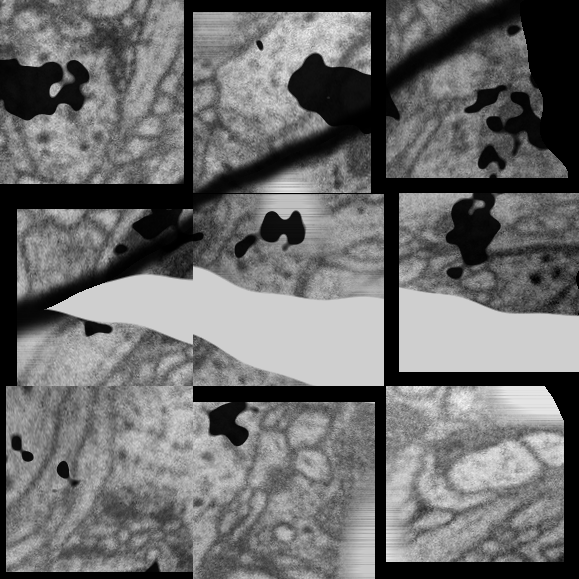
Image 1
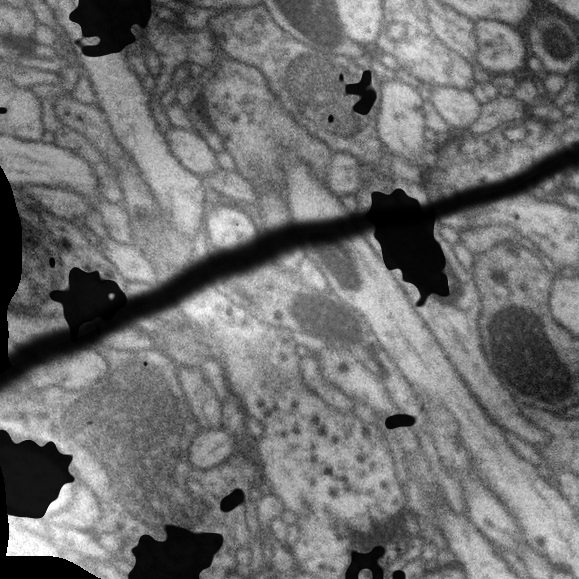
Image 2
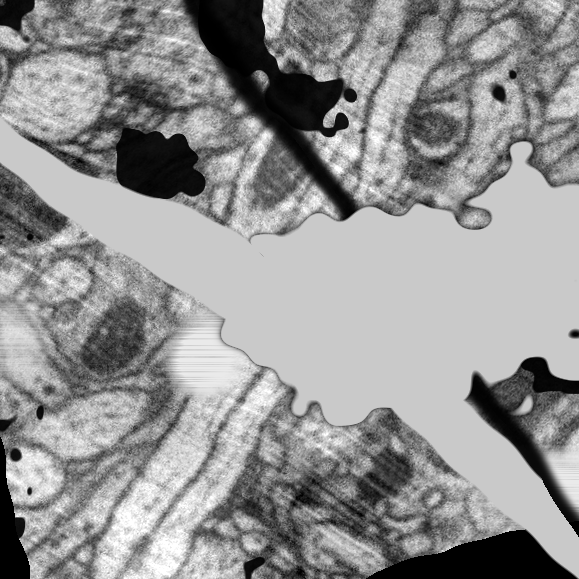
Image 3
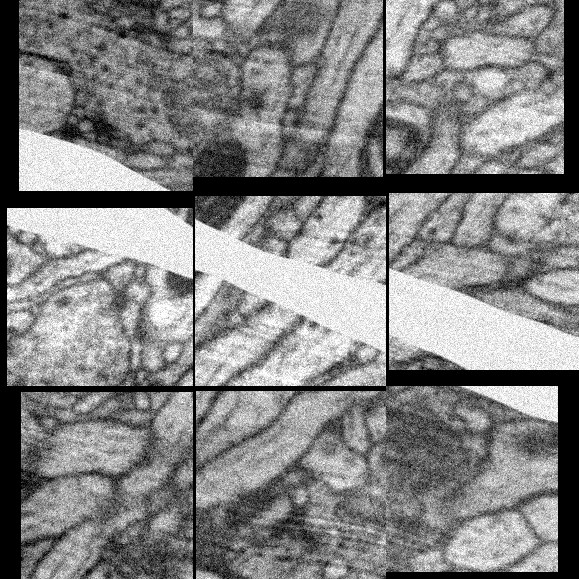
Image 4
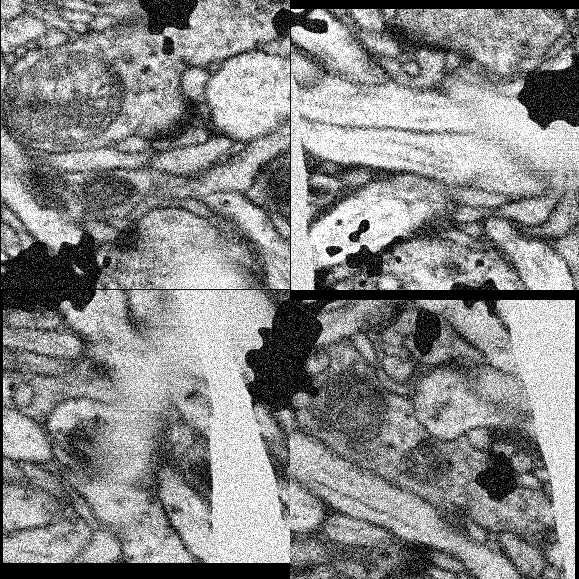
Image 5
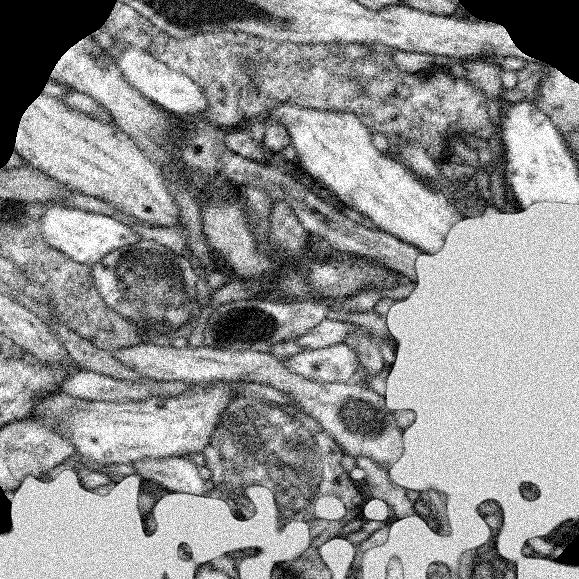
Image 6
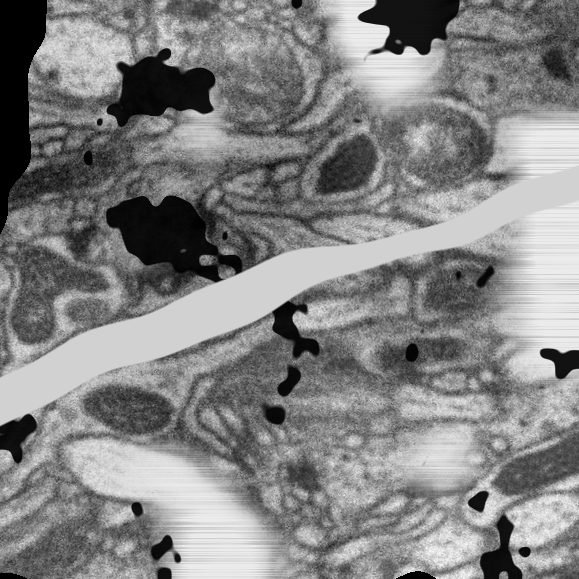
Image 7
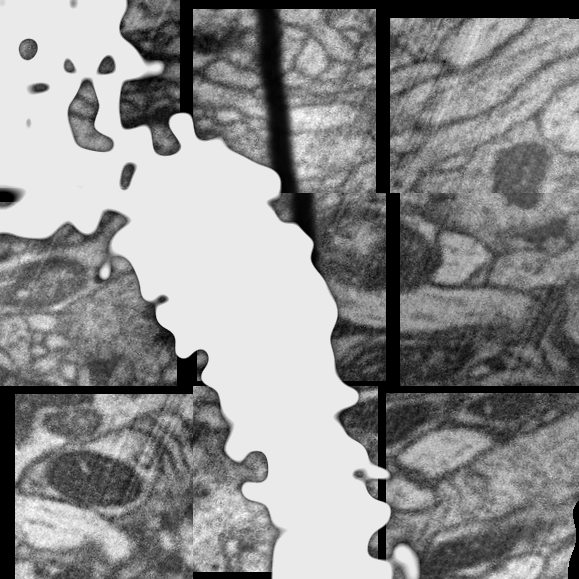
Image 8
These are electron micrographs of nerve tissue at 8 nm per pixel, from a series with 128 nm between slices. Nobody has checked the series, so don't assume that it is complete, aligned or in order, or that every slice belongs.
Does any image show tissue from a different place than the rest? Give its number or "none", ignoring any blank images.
none

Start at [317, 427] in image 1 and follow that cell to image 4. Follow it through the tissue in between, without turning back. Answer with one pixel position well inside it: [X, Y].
[382, 421]

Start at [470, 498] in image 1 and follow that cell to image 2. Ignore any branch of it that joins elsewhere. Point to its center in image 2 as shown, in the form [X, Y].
[85, 510]

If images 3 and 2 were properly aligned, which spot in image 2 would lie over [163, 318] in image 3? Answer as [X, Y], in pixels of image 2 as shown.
[476, 333]

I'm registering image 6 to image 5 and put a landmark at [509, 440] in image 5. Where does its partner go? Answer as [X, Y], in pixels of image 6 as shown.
[410, 156]

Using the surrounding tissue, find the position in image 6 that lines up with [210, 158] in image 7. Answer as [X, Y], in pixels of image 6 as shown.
[349, 407]

